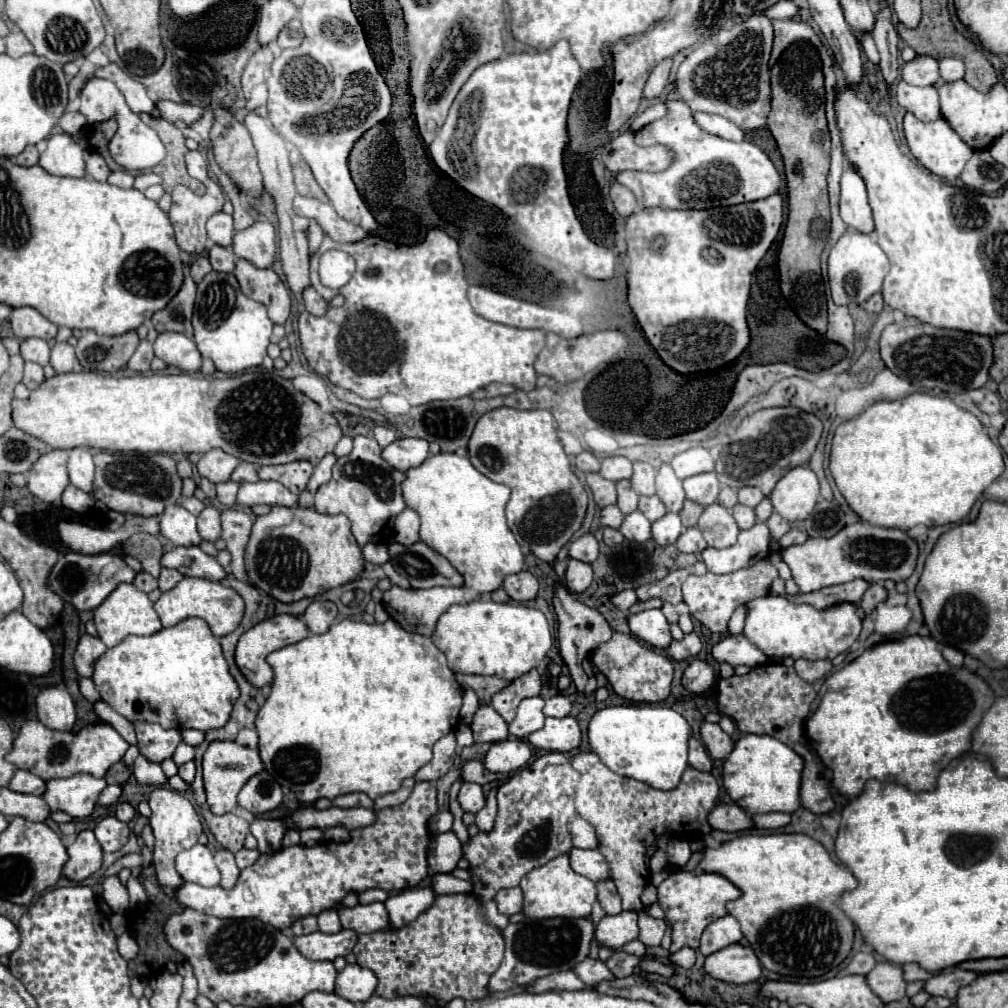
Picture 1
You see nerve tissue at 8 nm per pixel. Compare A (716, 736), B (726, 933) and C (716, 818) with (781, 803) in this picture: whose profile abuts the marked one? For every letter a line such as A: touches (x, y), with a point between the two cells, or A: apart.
A: touches (731, 750)
B: apart
C: touches (740, 807)

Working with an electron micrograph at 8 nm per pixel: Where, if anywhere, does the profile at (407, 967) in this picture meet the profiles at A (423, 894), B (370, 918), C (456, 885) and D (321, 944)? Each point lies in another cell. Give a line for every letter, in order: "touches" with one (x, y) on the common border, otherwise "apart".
A: touches (416, 917)
B: touches (374, 931)
C: touches (454, 893)
D: touches (355, 942)

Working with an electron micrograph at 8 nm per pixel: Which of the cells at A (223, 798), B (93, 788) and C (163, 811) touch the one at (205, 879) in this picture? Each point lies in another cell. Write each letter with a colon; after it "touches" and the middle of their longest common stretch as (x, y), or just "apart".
A: apart
B: apart
C: touches (175, 858)

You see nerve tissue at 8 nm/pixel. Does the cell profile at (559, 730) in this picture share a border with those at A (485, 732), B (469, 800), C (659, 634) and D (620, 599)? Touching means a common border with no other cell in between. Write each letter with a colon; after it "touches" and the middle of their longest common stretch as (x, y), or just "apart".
A: apart
B: apart
C: apart
D: apart

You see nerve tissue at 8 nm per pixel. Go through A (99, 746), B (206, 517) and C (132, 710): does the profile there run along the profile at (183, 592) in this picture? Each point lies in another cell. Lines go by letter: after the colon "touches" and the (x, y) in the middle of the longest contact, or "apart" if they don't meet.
A: apart
B: apart
C: touches (197, 617)

